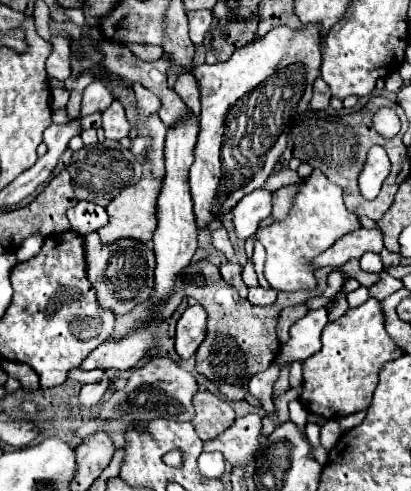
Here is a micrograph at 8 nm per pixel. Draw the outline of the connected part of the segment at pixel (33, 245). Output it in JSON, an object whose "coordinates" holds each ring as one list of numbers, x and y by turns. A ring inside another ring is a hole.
{"coordinates":[[34,234,34,236,30,236,28,240,24,240,24,244,18,248,18,252,16,252,16,258,18,258,18,262,26,262,26,260,30,260,30,258,34,258,38,252,40,252,40,248,42,248,42,236,40,234]]}

